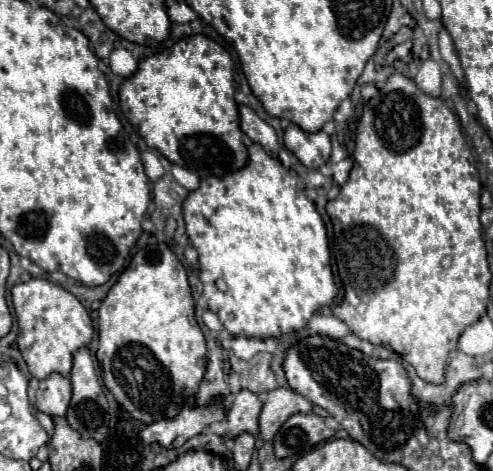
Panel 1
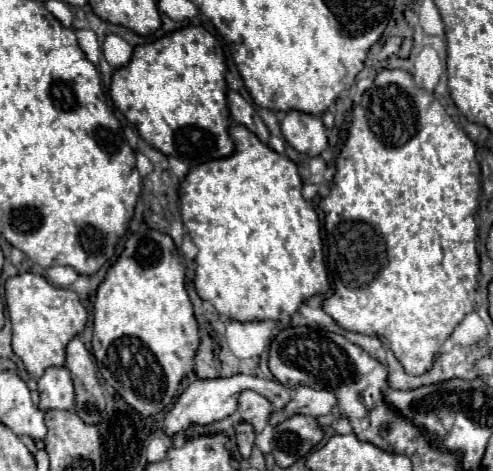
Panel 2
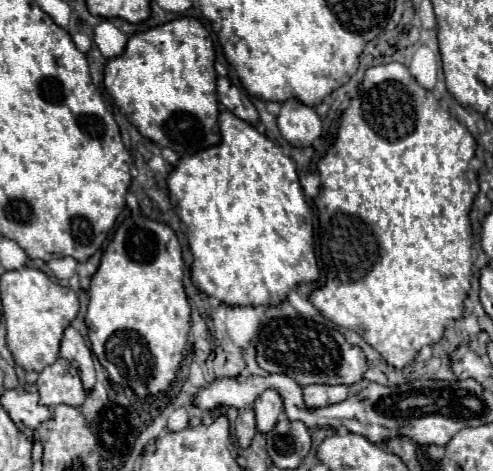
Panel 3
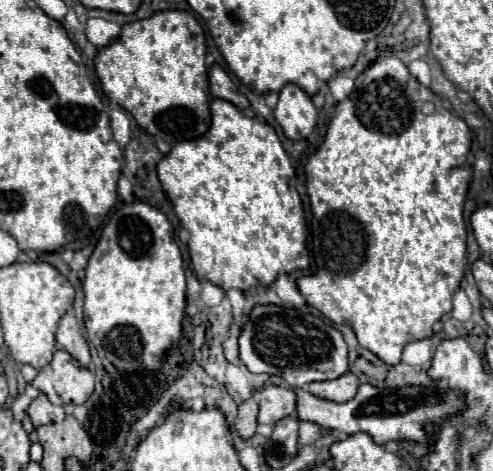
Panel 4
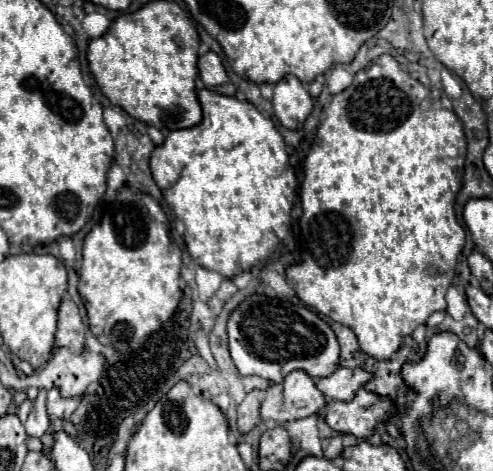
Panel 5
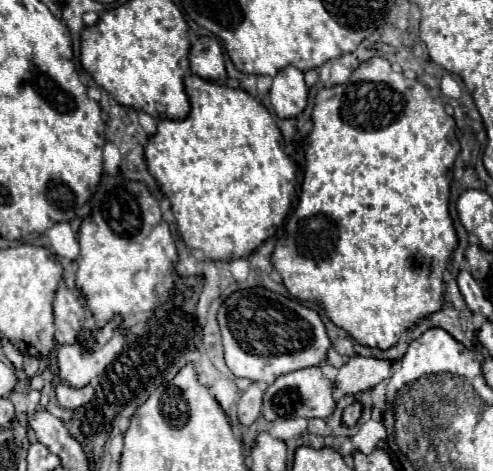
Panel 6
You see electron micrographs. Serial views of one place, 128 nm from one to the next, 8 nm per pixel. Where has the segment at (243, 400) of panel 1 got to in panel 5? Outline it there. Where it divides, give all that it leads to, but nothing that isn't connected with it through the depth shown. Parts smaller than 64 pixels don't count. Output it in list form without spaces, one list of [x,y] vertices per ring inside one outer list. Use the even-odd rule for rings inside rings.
[[[296,370],[288,374],[282,384],[266,388],[262,402],[262,420],[286,424],[296,418],[318,414],[324,404],[324,394],[316,388],[314,380],[306,372]]]

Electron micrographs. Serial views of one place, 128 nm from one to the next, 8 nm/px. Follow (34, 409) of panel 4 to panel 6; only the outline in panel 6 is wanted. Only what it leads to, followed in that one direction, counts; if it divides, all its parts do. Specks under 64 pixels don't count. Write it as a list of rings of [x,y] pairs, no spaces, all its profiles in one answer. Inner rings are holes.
[[[58,382],[56,390],[54,390],[54,402],[64,410],[76,410],[76,408],[84,406],[86,402],[90,402],[92,396],[94,396],[92,386],[84,386],[84,388],[76,390],[64,382]]]

